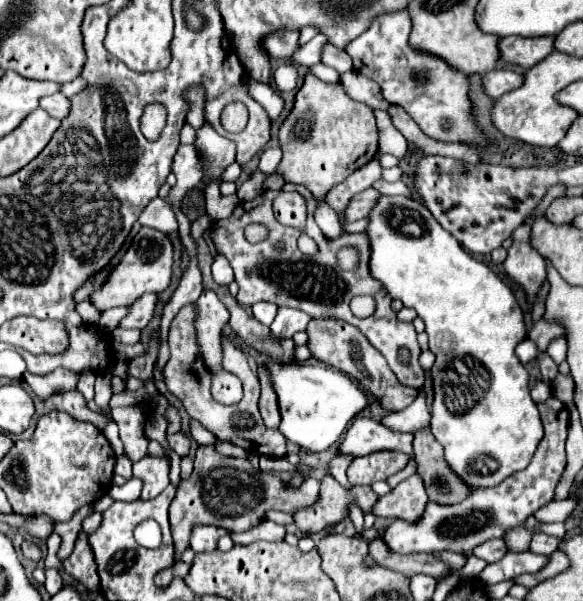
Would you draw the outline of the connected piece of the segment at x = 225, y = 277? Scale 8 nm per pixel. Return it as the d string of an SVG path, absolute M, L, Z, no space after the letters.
M216 253L216 257L214 257L212 275L214 275L214 281L216 281L216 283L222 283L222 285L228 285L228 283L234 279L234 273L232 273L230 263L228 263L220 253Z

